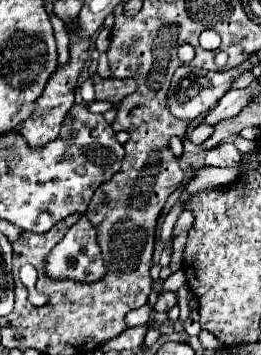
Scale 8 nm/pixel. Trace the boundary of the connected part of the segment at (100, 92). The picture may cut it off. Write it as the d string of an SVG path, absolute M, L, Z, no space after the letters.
M95 74L93 82L95 82L95 100L105 100L105 102L111 102L113 106L119 106L119 102L125 96L129 96L137 90L137 82L127 80L127 78L125 80L117 80L117 78L103 80Z

